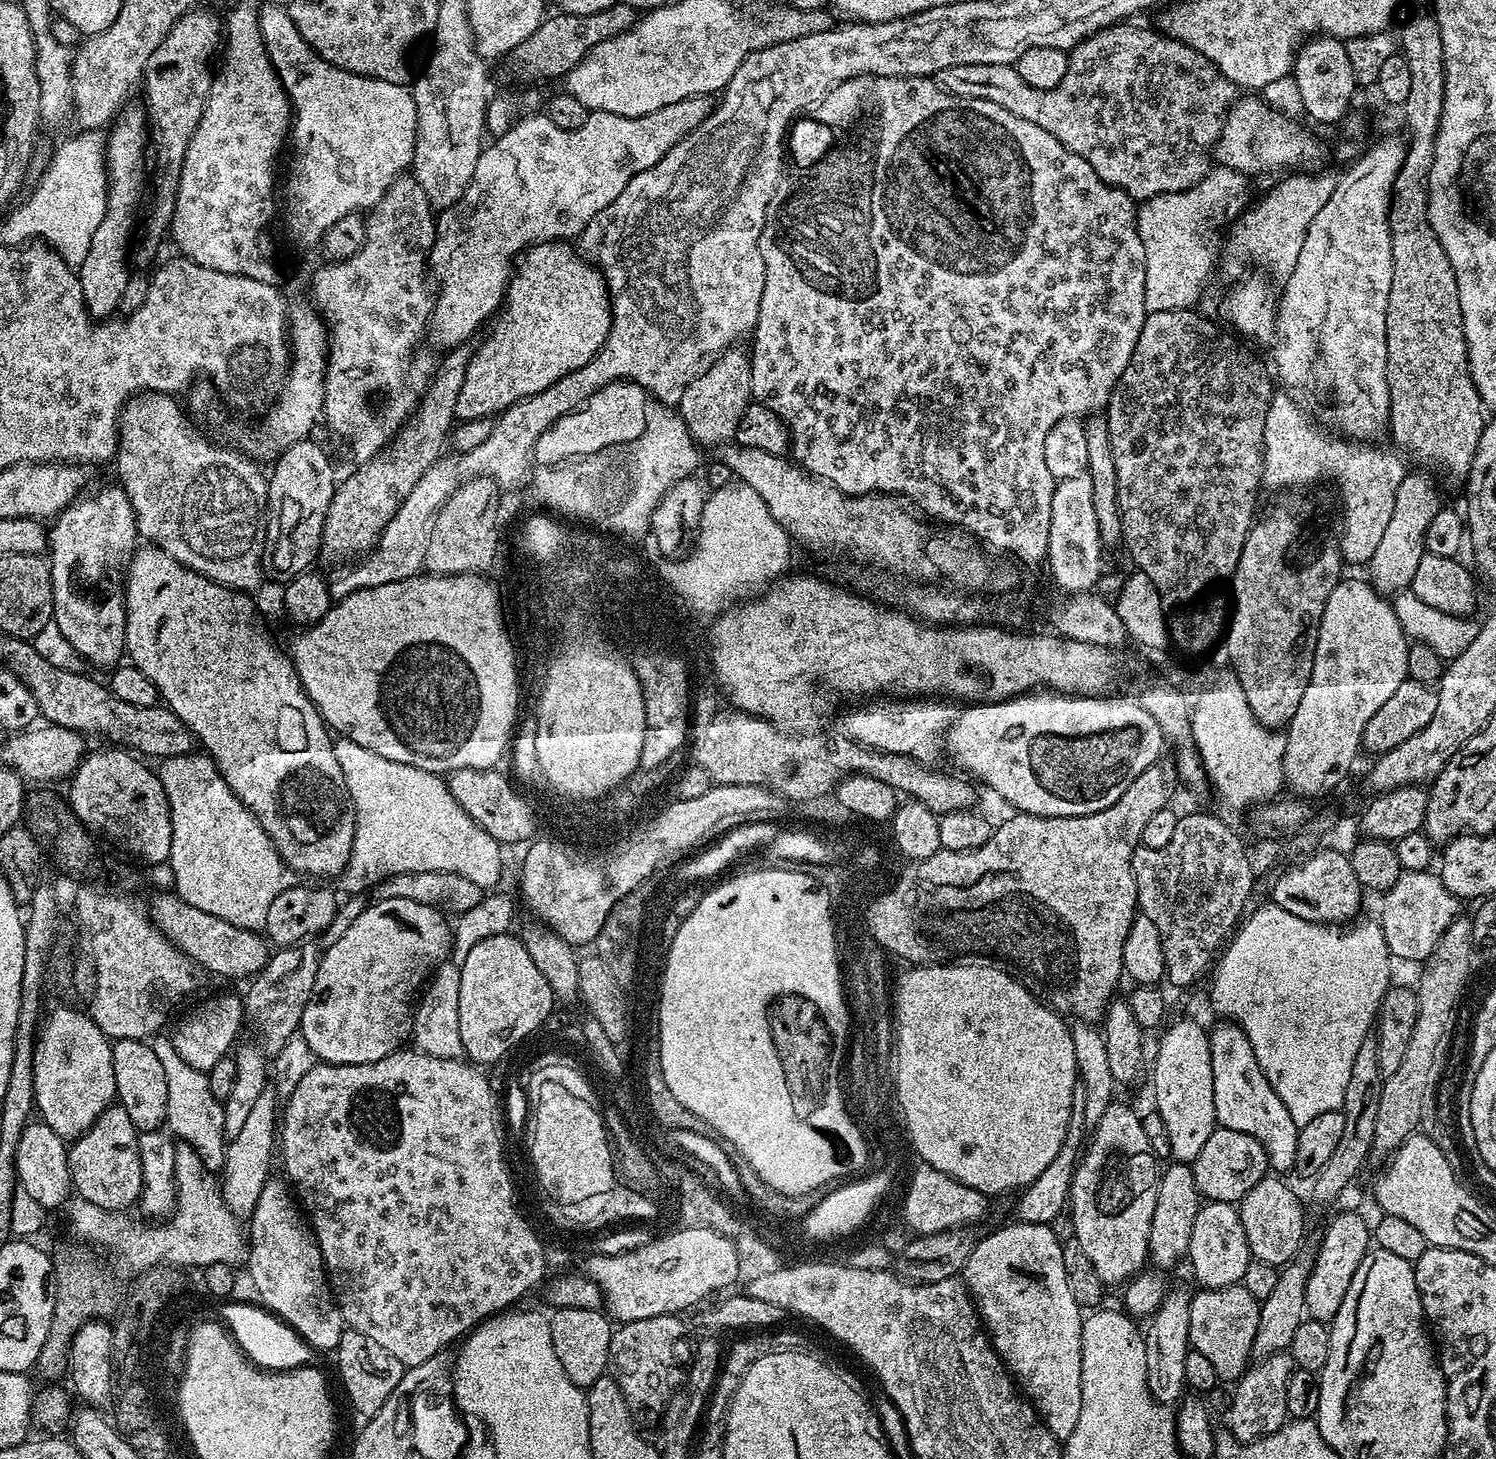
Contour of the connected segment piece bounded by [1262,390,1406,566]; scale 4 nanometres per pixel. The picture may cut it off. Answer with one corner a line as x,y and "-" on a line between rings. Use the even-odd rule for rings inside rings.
1284,390
1272,393
1264,427
1263,487
1288,490
1293,486
1308,486
1304,484
1312,484
1315,480
1333,480
1337,490
1344,495
1344,536
1339,537
1343,563
1367,565
1368,560
1374,556
1374,550
1378,550
1386,526
1394,514
1394,494
1398,494
1398,486
1406,475
1405,457
1391,447
1379,448
1379,443
1376,442
1353,442
1351,439
1333,434
1323,423
1315,419
1312,421
1296,405
1296,400
1295,395

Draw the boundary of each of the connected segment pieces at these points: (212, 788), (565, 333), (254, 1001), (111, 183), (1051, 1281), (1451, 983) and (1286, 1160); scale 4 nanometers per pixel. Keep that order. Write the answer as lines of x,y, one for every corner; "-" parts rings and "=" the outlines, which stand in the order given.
196,755
181,756
178,762
164,762
158,768
172,819
172,841
167,863
172,869
174,891
190,906
198,906
198,910
206,910
206,914
214,914
214,918
222,918
222,922
263,933
270,902
274,902
282,890
297,887
297,873
284,863
278,850
274,850
256,815
244,806
230,786
226,786
211,756
=
571,243
533,244
519,257
503,305
491,321
492,329
466,366
456,420
499,417
522,398
554,386
558,378
566,378
596,357
611,325
608,287
600,269
=
305,942
276,948
269,955
262,971
251,977
247,985
249,988
246,1004
250,1009
250,1020
252,1016
253,1022
256,1023
255,1039
265,1057
276,1057
278,1050
282,1050
282,1046
286,1046
286,1042
290,1042
290,1038
297,1035
302,1022
302,1010
306,1010
306,1002
310,1002
310,994
314,990
314,978
318,978
322,952
314,945
315,943
=
140,102
132,103
125,103
116,113
106,132
108,215
102,218
101,225
94,232
94,242
90,242
90,254
86,256
86,262
78,266
84,305
89,316
93,318
108,318
117,311
130,279
130,241
133,239
134,225
138,220
136,207
140,204
140,187
143,184
145,187
146,184
144,156
146,160
146,153
150,148
150,129
145,105
=
1011,1222
1005,1228
996,1228
989,1236
980,1236
976,1244
972,1247
972,1253
968,1256
968,1261
964,1263
962,1273
962,1283
969,1296
972,1297
972,1303
975,1304
977,1313
992,1341
992,1347
1004,1361
1005,1367
1013,1376
1015,1383
1021,1388
1023,1395
1031,1402
1032,1406
1040,1415
1044,1425
1050,1430
1056,1439
1065,1441
1070,1434
1074,1432
1078,1424
1079,1415
1082,1406
1081,1394
1081,1362
1082,1362
1082,1326
1084,1325
1084,1316
1078,1302
1074,1300
1071,1294
1071,1284
1067,1281
1066,1268
1063,1266
1062,1254
1063,1243
1054,1234
1054,1230
1047,1224
1026,1224
1023,1222
=
1461,914
1454,922
1450,922
1436,949
1423,961
1421,968
1424,969
1420,972
1420,981
1414,984
1418,1002
1414,1034
1410,1034
1410,1046
1406,1046
1402,1063
1398,1065
1398,1070
1394,1070
1394,1074
1386,1077
1382,1094
1378,1098
1378,1118
1374,1118
1372,1142
1372,1151
1376,1156
1391,1157
1419,1129
1416,1127
1424,1116
1424,1103
1430,1100
1430,1093
1438,1080
1442,1049
1458,1016
1456,1007
1460,1004
1464,983
1472,972
1471,952
1474,952
1472,921
1467,915
=
1220,1022
1216,1029
1208,1032
1210,1042
1210,1066
1214,1070
1214,1114
1217,1125
1226,1130
1242,1130
1242,1134
1250,1134
1262,1142
1262,1146
1268,1155
1268,1166
1273,1173
1288,1174
1294,1169
1294,1150
1298,1150
1299,1127
1290,1118
1290,1110
1282,1106
1282,1098
1270,1086
1266,1074
1258,1066
1258,1058
1254,1058
1254,1046
1250,1046
1250,1040
1246,1038
1244,1029
1231,1022

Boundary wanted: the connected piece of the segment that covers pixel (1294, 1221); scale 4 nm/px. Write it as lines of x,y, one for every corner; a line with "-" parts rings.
1269,1174
1238,1201
1242,1230
1246,1230
1246,1242
1252,1251
1253,1260
1283,1266
1295,1258
1304,1240
1304,1208
1296,1192
1287,1184
1287,1179

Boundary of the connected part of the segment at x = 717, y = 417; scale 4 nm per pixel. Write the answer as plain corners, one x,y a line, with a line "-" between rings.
733,346
727,352
721,352
705,372
686,386
682,394
678,411
697,445
723,446
729,443
736,435
742,414
753,403
752,361
747,351
739,352
738,349

